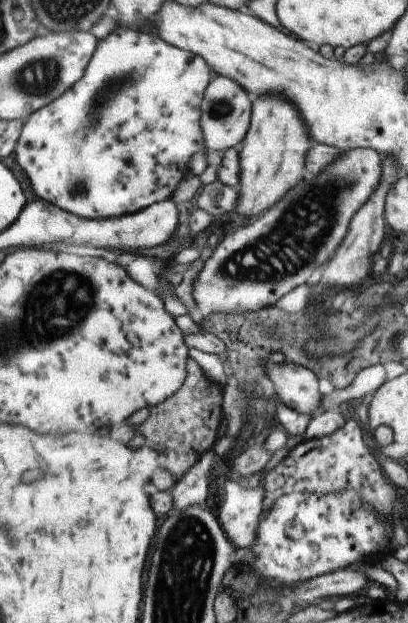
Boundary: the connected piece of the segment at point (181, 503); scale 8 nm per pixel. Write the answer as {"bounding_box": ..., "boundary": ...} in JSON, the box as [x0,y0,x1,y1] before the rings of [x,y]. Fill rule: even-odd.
{"bounding_box":[169,450,213,510],"boundary":[[[213,450],[201,455],[201,459],[181,477],[172,489],[169,490],[173,497],[174,510],[186,510],[189,506],[209,507],[209,475],[210,464],[213,459]]]}

